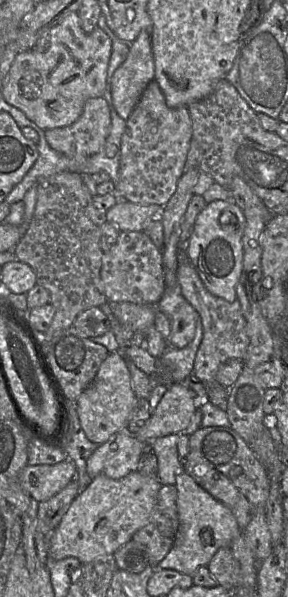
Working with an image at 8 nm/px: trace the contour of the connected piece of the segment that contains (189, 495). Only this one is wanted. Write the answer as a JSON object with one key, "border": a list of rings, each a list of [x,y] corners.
{"border":[[[187,473],[177,475],[175,487],[179,527],[171,550],[158,564],[157,569],[172,569],[192,578],[199,567],[207,567],[218,549],[230,547],[231,542],[243,534],[243,530],[232,511],[198,485]]]}

